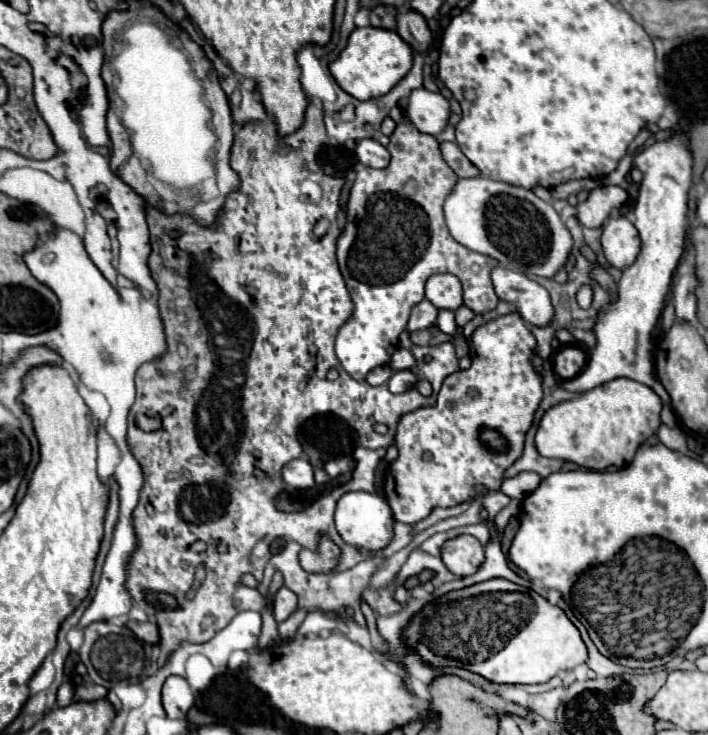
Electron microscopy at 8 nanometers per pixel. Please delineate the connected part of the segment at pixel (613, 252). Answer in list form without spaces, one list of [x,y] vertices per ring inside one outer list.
[[[614,216],[604,226],[602,248],[612,266],[628,268],[640,252],[638,230],[626,216]]]

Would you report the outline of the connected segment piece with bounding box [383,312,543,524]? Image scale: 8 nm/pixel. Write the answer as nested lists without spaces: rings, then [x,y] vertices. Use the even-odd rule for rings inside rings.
[[[518,312],[498,316],[482,326],[478,326],[468,338],[470,346],[470,368],[454,372],[444,378],[442,388],[436,396],[436,404],[428,408],[418,408],[410,414],[404,414],[396,430],[396,448],[398,457],[390,463],[390,476],[384,482],[386,502],[392,510],[394,520],[398,522],[418,522],[426,518],[432,508],[450,508],[474,498],[476,488],[482,490],[500,490],[506,468],[510,468],[522,452],[524,436],[534,420],[534,412],[543,398],[542,376],[534,370],[531,359],[536,354],[537,343],[530,328],[524,324]],[[482,428],[496,430],[506,438],[508,450],[494,452],[484,446],[478,438]]]

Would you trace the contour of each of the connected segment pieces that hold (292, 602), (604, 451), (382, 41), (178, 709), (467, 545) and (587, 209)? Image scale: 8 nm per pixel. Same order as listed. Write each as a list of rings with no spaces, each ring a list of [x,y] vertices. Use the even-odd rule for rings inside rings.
[[[282,586],[276,592],[276,598],[274,598],[274,618],[276,618],[276,622],[284,622],[296,608],[298,608],[296,594],[292,590],[288,590],[286,586]]]
[[[616,378],[548,408],[538,424],[534,444],[544,458],[562,458],[590,470],[606,470],[608,466],[624,468],[632,462],[638,446],[656,434],[660,408],[660,398],[646,384]]]
[[[356,28],[346,48],[340,52],[340,56],[328,64],[330,74],[338,82],[338,86],[350,94],[356,100],[372,100],[378,96],[384,96],[390,92],[412,68],[412,48],[400,40],[400,36],[394,30],[380,30],[380,28]]]
[[[170,676],[162,688],[162,702],[168,718],[184,718],[194,704],[194,694],[188,682],[180,676]]]
[[[462,534],[442,544],[440,558],[452,574],[470,576],[484,562],[484,548],[474,536]]]
[[[598,186],[576,206],[576,218],[586,228],[600,228],[608,220],[610,210],[620,208],[626,198],[628,194],[620,186]]]

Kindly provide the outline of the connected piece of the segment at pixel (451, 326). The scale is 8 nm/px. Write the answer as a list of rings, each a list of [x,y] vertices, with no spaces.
[[[440,310],[438,312],[438,318],[436,318],[436,326],[442,330],[442,332],[448,332],[450,336],[456,334],[456,322],[454,322],[454,312],[452,310]]]

